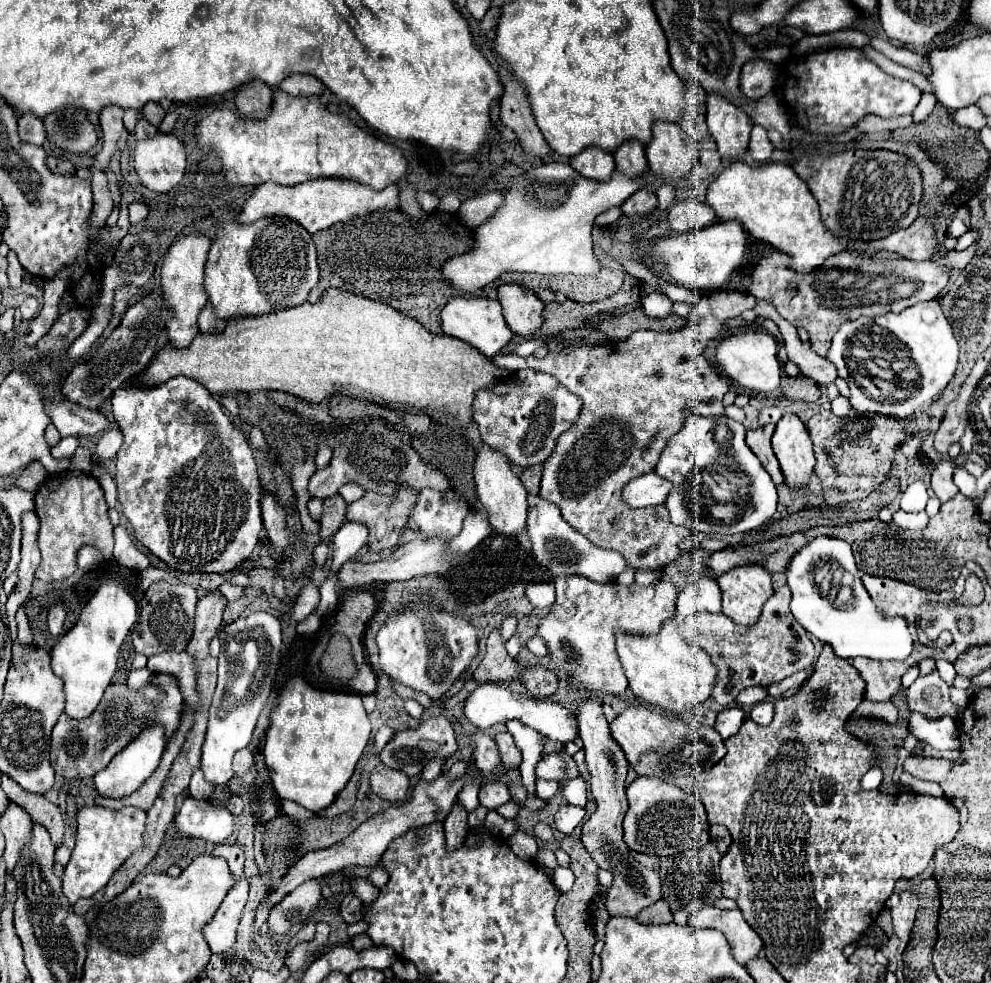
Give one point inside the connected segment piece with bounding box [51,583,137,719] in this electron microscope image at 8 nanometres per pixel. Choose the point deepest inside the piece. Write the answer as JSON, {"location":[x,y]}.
{"location":[85,657]}

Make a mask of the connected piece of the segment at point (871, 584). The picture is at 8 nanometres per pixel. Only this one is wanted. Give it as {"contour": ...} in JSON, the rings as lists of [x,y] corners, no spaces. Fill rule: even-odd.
{"contour":[[[863,575],[861,577],[865,589],[869,591],[873,603],[877,609],[885,611],[887,615],[901,615],[907,619],[913,635],[915,631],[915,621],[917,621],[917,611],[921,605],[927,603],[927,591],[917,589],[907,583],[899,583],[895,579],[887,577],[875,577],[875,575]]]}

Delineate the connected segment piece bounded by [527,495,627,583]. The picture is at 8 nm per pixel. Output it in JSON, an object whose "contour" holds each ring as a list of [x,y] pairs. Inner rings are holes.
{"contour":[[[529,495],[527,509],[527,531],[533,543],[533,553],[541,565],[545,565],[553,577],[557,575],[583,575],[597,583],[611,583],[621,571],[627,569],[627,563],[615,551],[603,551],[595,547],[585,535],[575,531],[563,517],[557,505],[541,499],[539,495]]]}

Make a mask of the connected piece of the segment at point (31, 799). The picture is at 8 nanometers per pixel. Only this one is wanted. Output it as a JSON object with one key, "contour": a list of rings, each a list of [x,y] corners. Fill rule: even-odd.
{"contour":[[[7,775],[1,777],[1,787],[3,787],[5,795],[13,803],[21,805],[37,823],[41,823],[49,831],[49,835],[51,835],[51,839],[53,839],[55,845],[61,845],[63,833],[65,833],[65,823],[63,823],[63,817],[59,813],[59,807],[55,803],[51,803],[43,795],[33,795],[29,791],[21,789]]]}

